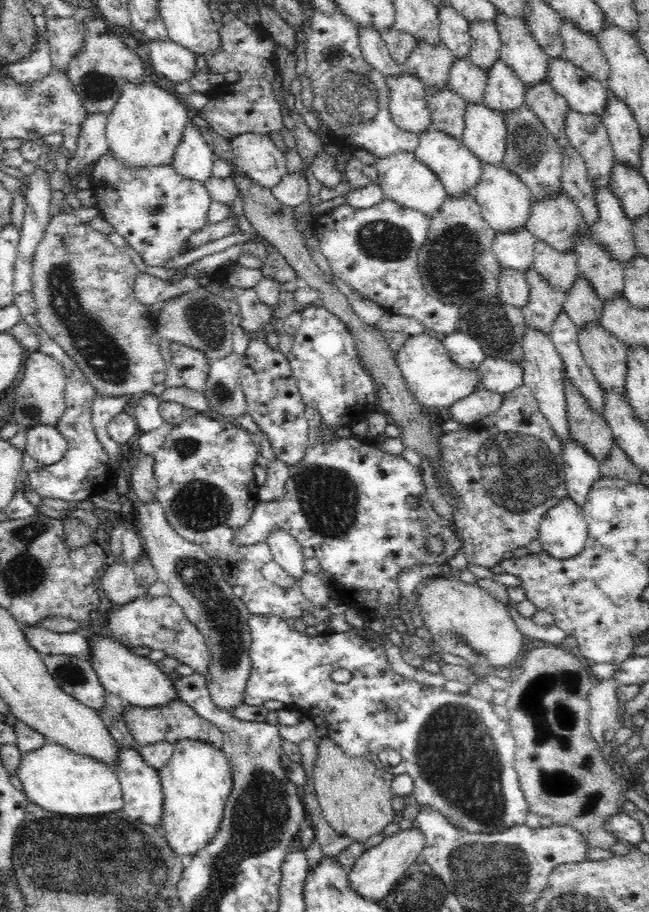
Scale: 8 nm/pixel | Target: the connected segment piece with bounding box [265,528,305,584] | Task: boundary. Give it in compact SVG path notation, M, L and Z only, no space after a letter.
M279 528L272 530L265 543L270 547L273 560L286 569L299 584L304 572L303 546L292 535Z

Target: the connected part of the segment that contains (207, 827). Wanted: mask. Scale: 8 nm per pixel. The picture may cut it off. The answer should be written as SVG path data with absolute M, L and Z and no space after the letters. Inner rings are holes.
M180 740L174 746L170 761L159 770L165 797L158 828L176 856L194 856L212 842L222 822L233 787L229 750L220 751L201 740Z

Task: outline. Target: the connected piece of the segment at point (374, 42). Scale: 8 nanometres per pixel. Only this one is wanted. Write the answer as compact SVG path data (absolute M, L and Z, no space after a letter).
M358 25L358 34L361 53L375 71L385 76L400 76L407 72L405 63L400 64L391 57L388 45L374 26Z

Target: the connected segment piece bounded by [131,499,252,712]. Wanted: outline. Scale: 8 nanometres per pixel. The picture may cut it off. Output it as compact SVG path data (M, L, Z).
M156 499L143 503L136 503L134 515L131 518L133 525L139 531L143 540L145 555L151 560L157 572L157 577L169 588L169 595L178 603L189 622L192 622L204 636L205 644L210 652L210 664L208 664L208 676L206 683L212 702L224 712L230 712L232 708L245 703L244 692L250 679L252 660L249 649L252 643L251 631L248 627L250 613L240 597L232 593L233 586L222 577L222 567L204 551L204 547L188 542L181 537L164 516L164 509Z

